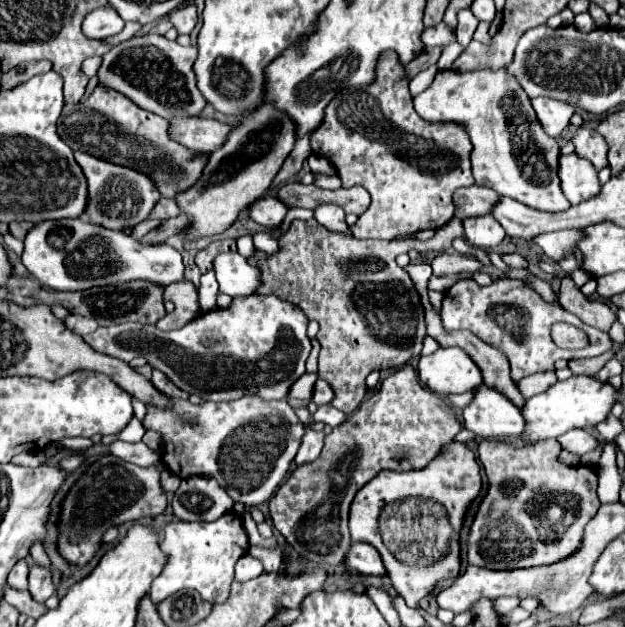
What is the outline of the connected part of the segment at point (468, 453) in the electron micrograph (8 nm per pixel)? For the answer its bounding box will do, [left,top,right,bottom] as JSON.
[349,443,483,557]

